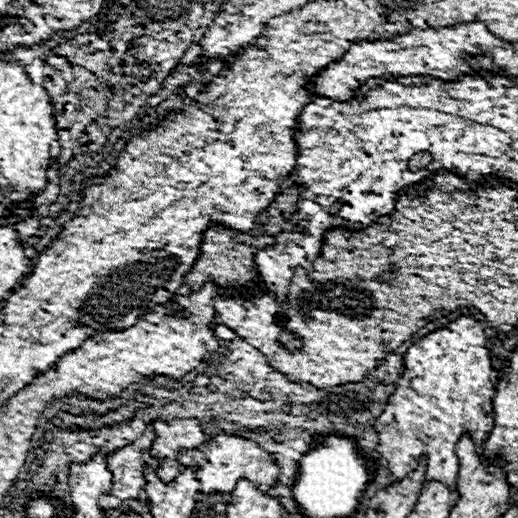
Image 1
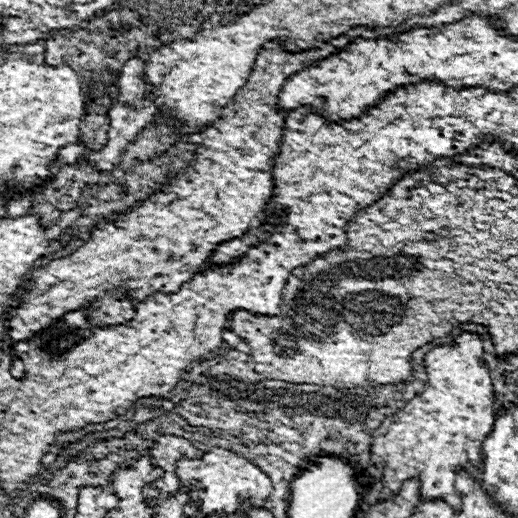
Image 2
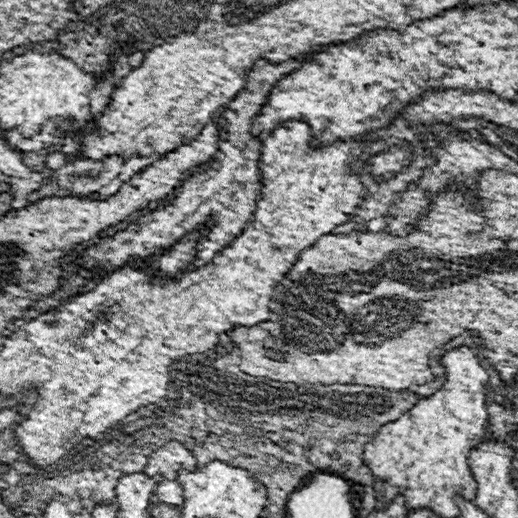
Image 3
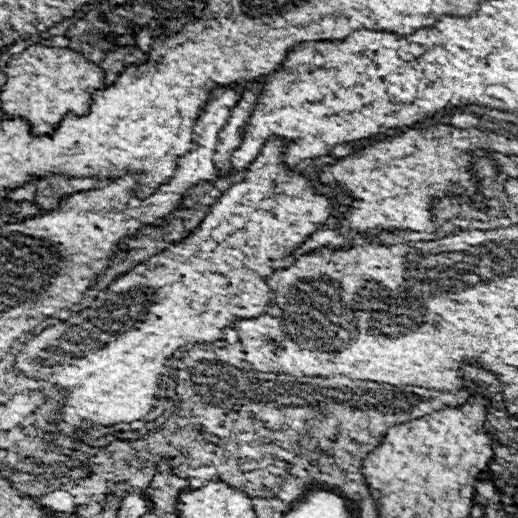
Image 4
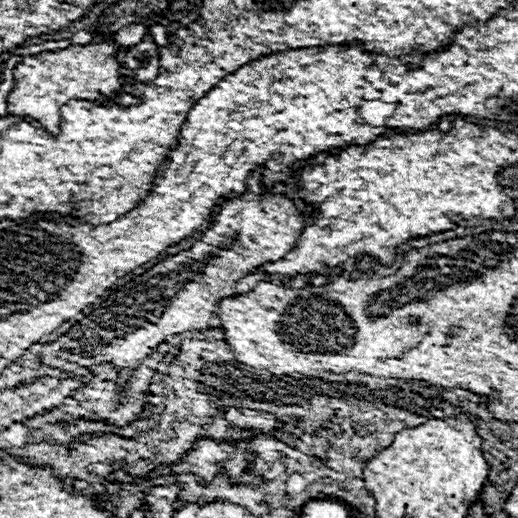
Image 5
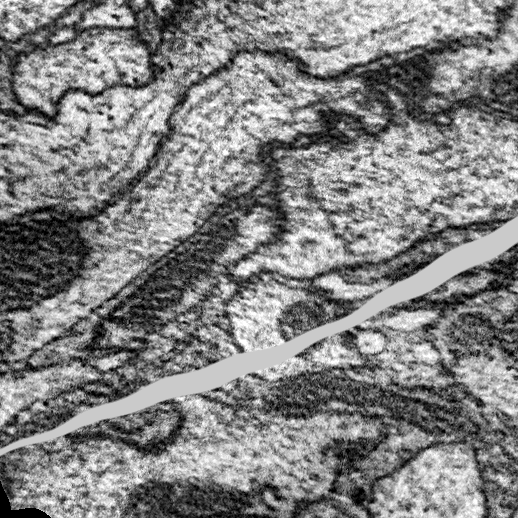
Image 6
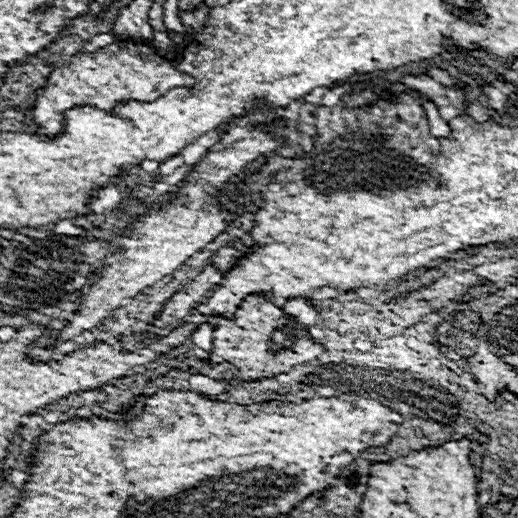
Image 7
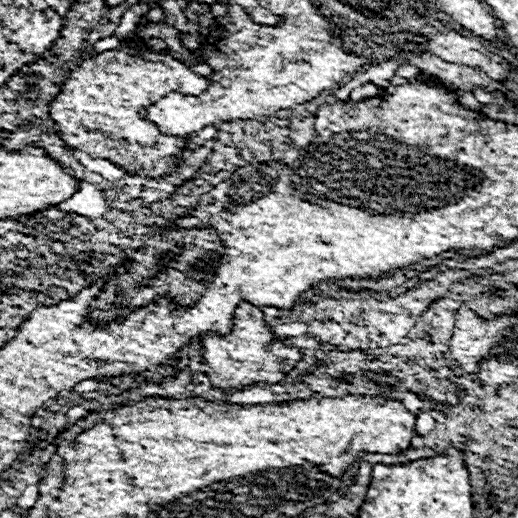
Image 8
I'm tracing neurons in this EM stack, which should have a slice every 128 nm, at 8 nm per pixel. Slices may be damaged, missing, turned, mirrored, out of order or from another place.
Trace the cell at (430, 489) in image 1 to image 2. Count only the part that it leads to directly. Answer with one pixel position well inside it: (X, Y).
(431, 515)

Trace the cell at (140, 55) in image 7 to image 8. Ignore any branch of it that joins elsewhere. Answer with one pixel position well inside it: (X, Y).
(98, 111)

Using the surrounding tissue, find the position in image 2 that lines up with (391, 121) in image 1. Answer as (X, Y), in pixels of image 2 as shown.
(388, 119)

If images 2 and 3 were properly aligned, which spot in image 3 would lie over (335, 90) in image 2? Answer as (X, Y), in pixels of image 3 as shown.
(337, 88)

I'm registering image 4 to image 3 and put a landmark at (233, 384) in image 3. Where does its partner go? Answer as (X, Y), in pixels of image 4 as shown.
(238, 382)

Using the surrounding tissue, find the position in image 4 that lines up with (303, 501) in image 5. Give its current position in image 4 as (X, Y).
(297, 506)

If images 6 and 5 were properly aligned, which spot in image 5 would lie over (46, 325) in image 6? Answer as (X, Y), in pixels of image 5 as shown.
(47, 329)

